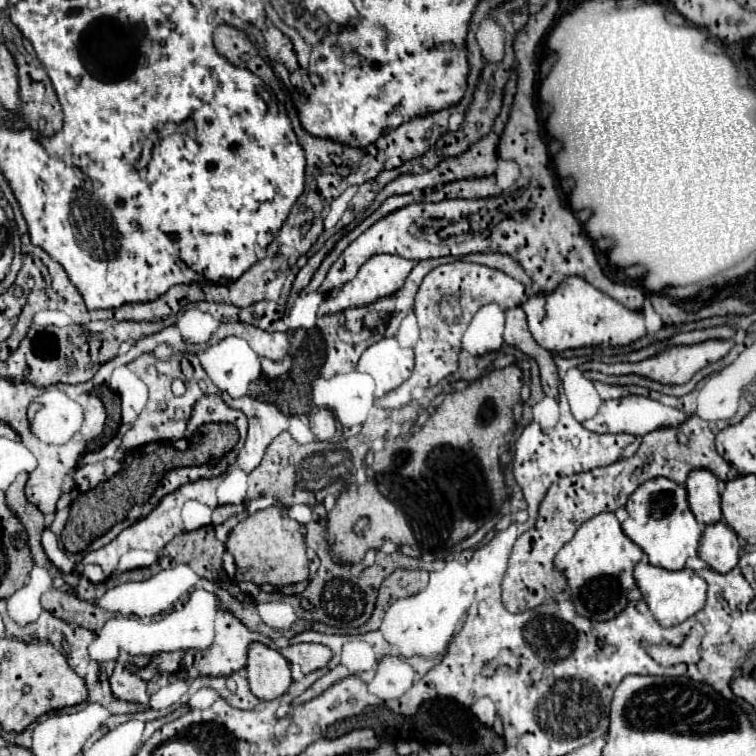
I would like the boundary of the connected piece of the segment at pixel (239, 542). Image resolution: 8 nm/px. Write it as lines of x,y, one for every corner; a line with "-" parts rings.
282,504
258,510
240,520
228,536
226,550
234,556
240,578
254,584
268,582
272,586
284,586
308,580
308,558
304,538
300,536
300,524
288,516
288,508

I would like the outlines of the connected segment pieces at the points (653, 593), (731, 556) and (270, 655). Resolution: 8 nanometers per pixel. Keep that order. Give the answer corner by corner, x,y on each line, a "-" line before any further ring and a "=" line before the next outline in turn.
640,560
634,566
634,578
636,578
636,586
640,588
642,598
646,600
650,612
664,628
670,628
674,624
680,624
686,618
690,618
706,602
706,582
690,568
666,570
666,568
652,566
648,560
=
724,520
706,524
700,538
698,556
716,572
730,572
730,568
738,564
740,556
740,542
736,532
=
252,642
248,648
246,672
250,690
260,700
274,700
282,696
292,682
288,660
260,642

